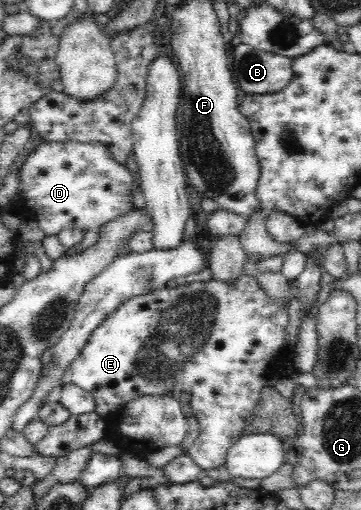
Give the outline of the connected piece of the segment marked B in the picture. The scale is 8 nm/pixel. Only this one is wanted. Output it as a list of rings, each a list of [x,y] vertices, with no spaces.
[[[240,43],[236,46],[229,46],[232,50],[231,75],[241,94],[269,94],[284,89],[285,85],[292,79],[293,61],[288,57],[276,55],[270,51],[255,49],[253,45]]]

